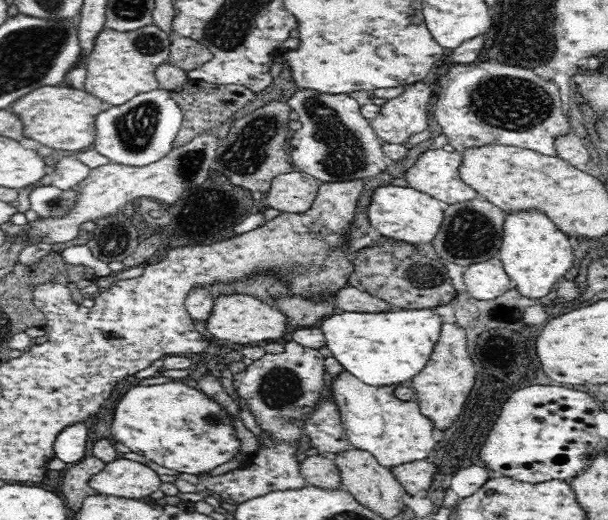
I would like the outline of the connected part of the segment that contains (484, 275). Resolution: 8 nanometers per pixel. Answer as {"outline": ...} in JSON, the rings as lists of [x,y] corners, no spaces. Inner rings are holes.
{"outline":[[[498,257],[469,265],[463,274],[467,292],[478,300],[500,297],[514,283]]]}

